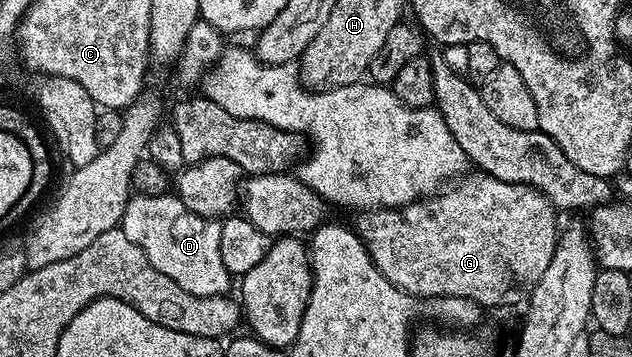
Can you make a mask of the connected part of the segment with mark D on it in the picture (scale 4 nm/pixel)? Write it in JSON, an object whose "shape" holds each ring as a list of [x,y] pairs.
{"shape":[[[139,195],[129,196],[128,206],[124,212],[124,218],[120,220],[119,228],[123,229],[126,239],[138,247],[150,259],[150,263],[166,279],[174,279],[182,291],[186,291],[195,297],[223,297],[229,292],[228,288],[233,288],[234,277],[226,271],[226,263],[222,263],[222,251],[218,251],[218,246],[222,244],[222,227],[220,221],[211,217],[199,217],[194,215],[186,207],[186,203],[180,201],[176,195]]]}

